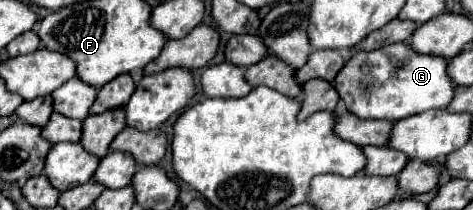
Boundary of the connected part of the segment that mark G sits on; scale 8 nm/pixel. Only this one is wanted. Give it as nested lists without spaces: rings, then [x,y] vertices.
[[[393,43],[373,53],[353,55],[347,69],[343,69],[339,75],[349,75],[349,81],[355,81],[353,75],[371,75],[371,85],[367,87],[367,91],[351,89],[353,85],[339,83],[339,93],[341,99],[345,99],[347,109],[361,119],[399,121],[427,109],[445,109],[453,99],[455,89],[451,77],[447,75],[447,59],[435,55],[421,55],[413,51],[409,43]]]

